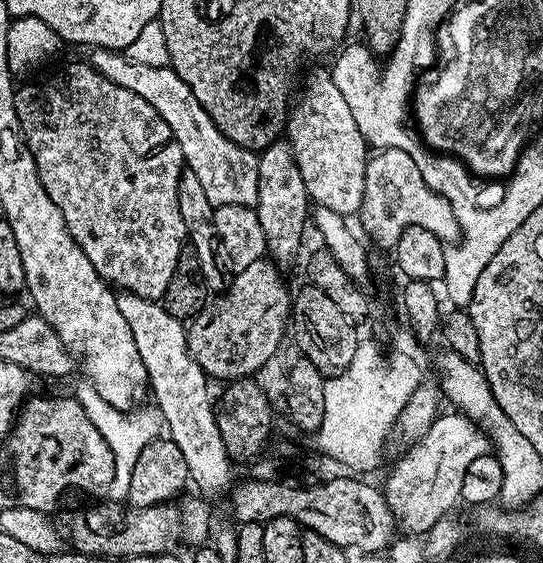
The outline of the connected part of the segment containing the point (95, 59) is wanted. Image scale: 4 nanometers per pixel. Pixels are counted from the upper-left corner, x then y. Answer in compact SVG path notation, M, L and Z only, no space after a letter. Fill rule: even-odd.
M104 47L94 48L90 52L89 62L97 73L109 77L113 85L121 85L137 97L145 97L157 113L173 129L173 137L177 137L177 145L181 145L183 162L186 170L197 173L201 186L205 188L205 197L213 206L245 205L254 207L257 201L257 173L259 172L259 156L254 151L245 149L233 141L229 141L213 125L209 113L201 109L201 101L193 97L193 89L177 77L170 65L154 67L153 65L137 65L137 61L128 59L123 51L107 51Z

